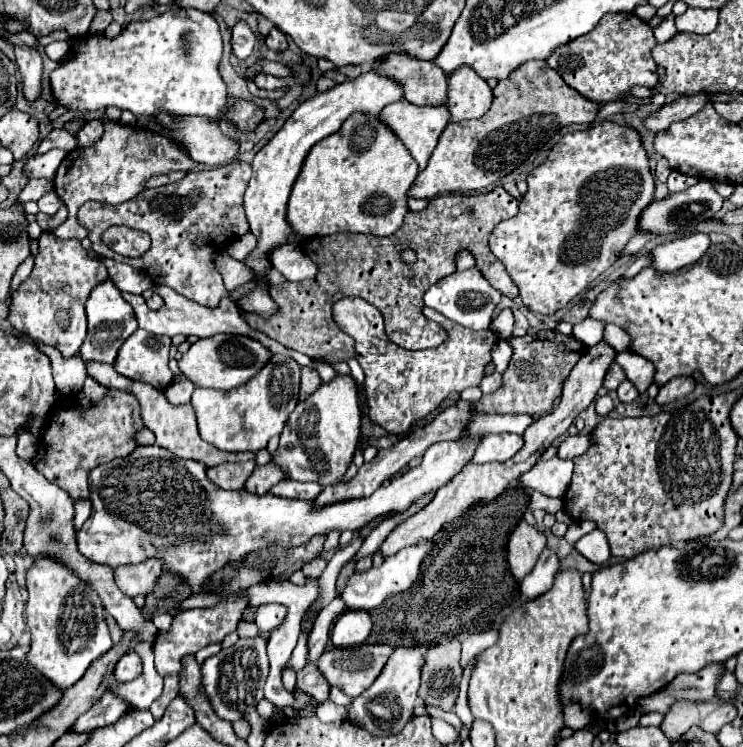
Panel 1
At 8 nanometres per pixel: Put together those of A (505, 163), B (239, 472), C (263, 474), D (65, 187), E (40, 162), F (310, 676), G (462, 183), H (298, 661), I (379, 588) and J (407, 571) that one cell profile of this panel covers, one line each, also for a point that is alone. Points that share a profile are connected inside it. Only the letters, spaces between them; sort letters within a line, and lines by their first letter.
A G
B
C
D
E
F
H
I J

